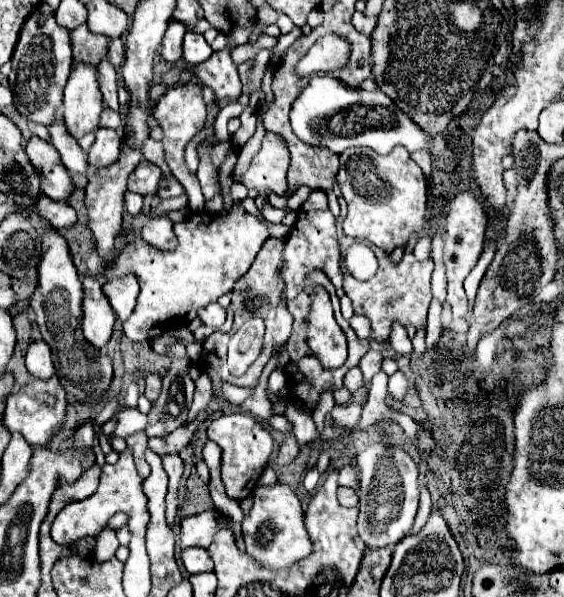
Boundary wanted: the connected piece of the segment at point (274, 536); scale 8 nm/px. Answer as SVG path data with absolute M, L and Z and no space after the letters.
M276 483L274 487L258 487L252 497L254 505L242 521L242 535L248 555L272 569L288 567L294 561L310 555L312 541L304 527L304 511L296 493L288 485Z

